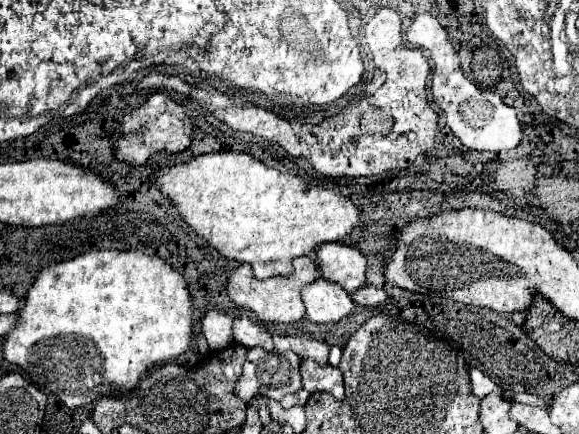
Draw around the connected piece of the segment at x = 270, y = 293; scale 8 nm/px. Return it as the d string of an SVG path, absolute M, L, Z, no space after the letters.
M297 257L293 273L289 277L279 275L279 277L269 277L263 281L253 277L253 269L249 265L241 263L229 275L227 293L235 305L257 313L257 317L265 323L271 323L271 321L273 323L295 323L295 321L305 317L305 305L301 301L301 287L315 281L317 277L319 277L319 271L317 271L315 261L311 257Z

